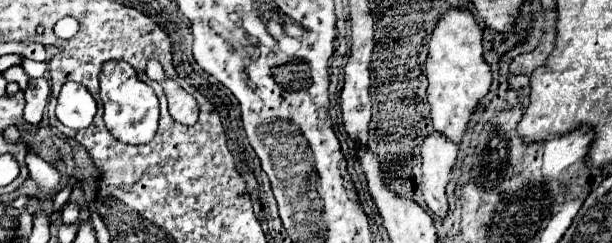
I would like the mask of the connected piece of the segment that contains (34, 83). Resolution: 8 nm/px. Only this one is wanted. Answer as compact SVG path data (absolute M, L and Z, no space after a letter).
M30 78L26 88L26 108L24 108L24 120L30 124L38 124L42 120L44 108L48 106L50 98L50 84L46 78Z

